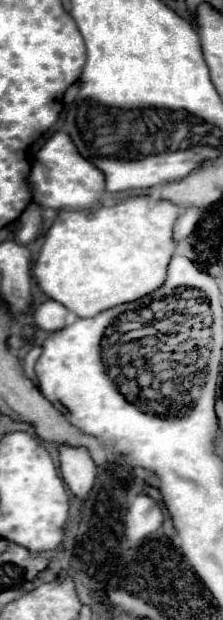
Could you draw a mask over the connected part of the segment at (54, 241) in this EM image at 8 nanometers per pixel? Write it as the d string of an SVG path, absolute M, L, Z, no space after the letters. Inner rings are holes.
M147 199L59 211L33 265L37 287L77 317L95 317L105 309L153 293L163 285L169 257L177 249L171 235L179 213L181 209L169 201L149 203Z

